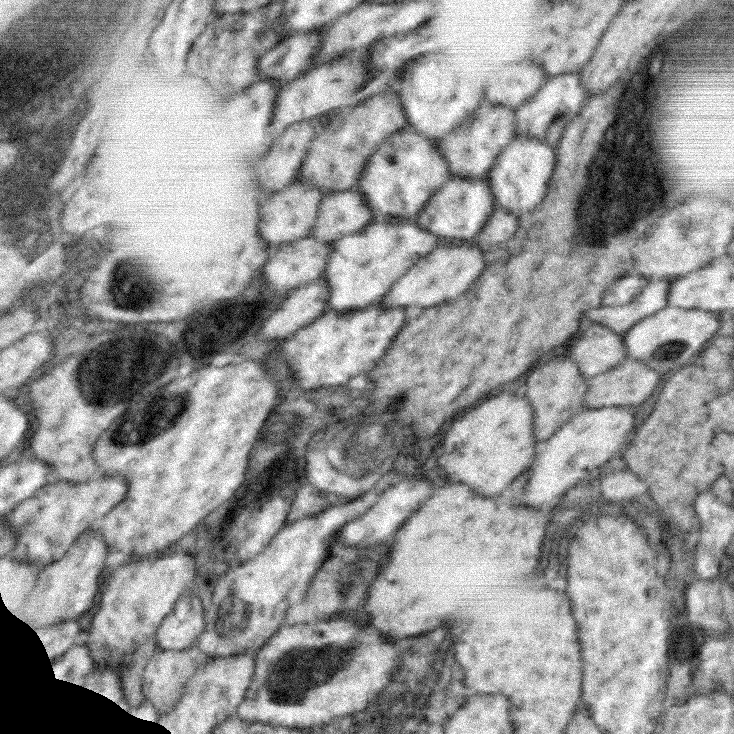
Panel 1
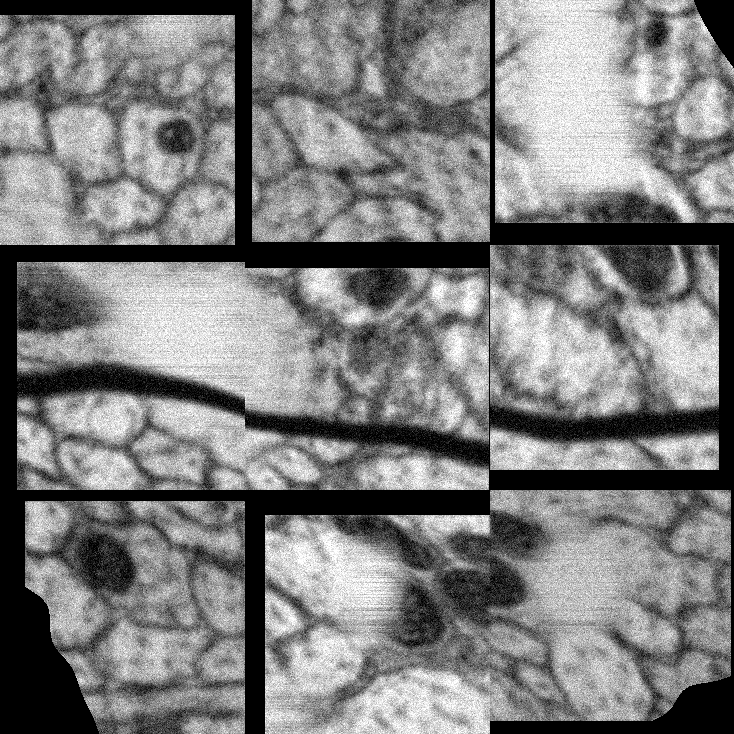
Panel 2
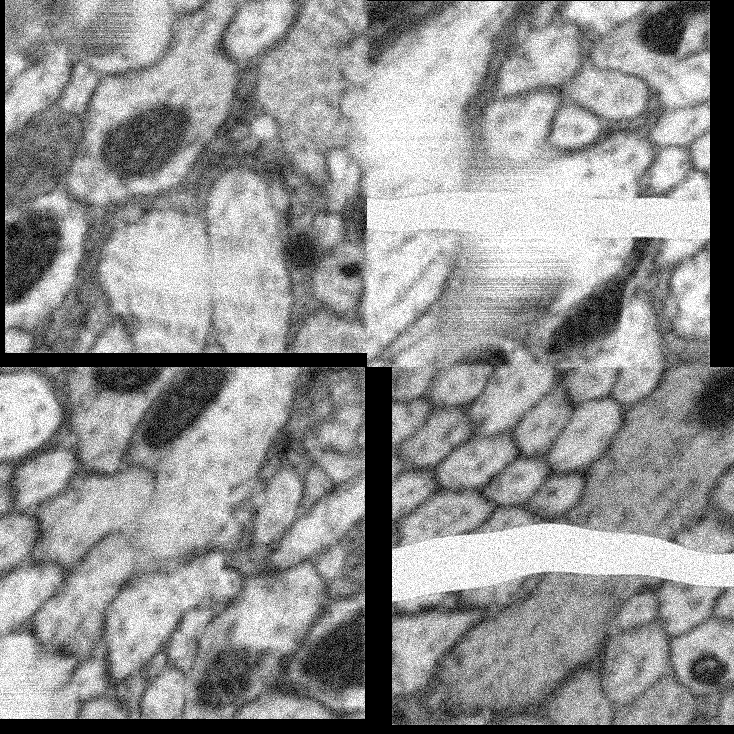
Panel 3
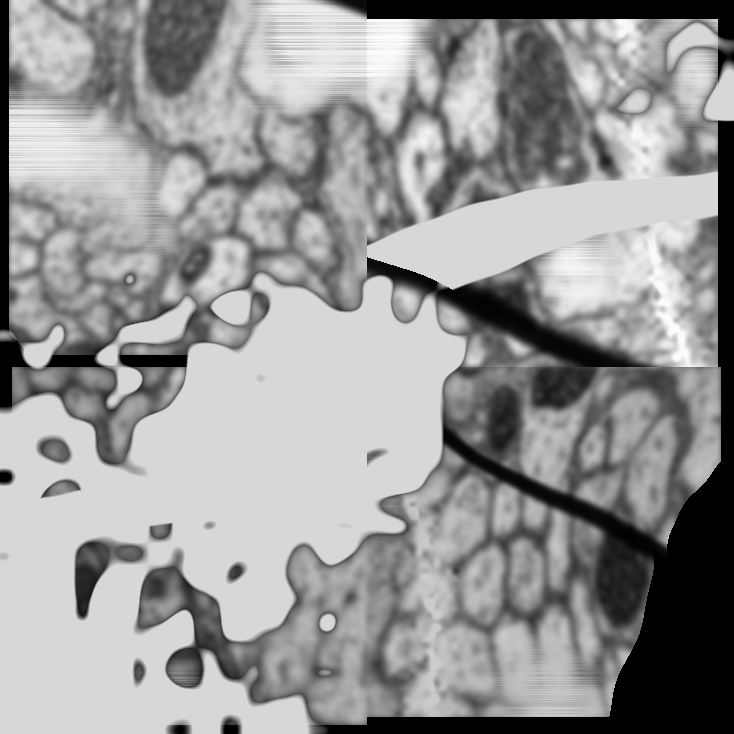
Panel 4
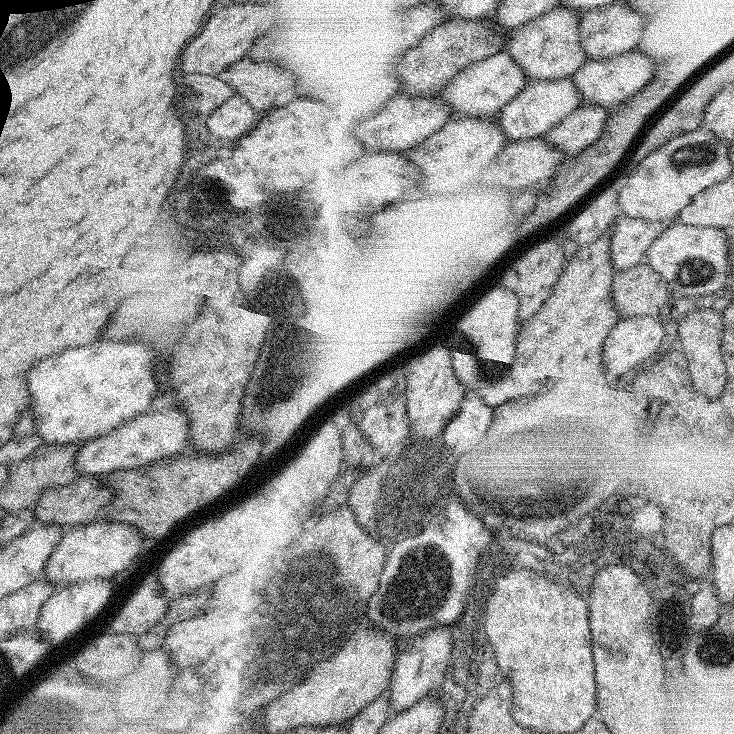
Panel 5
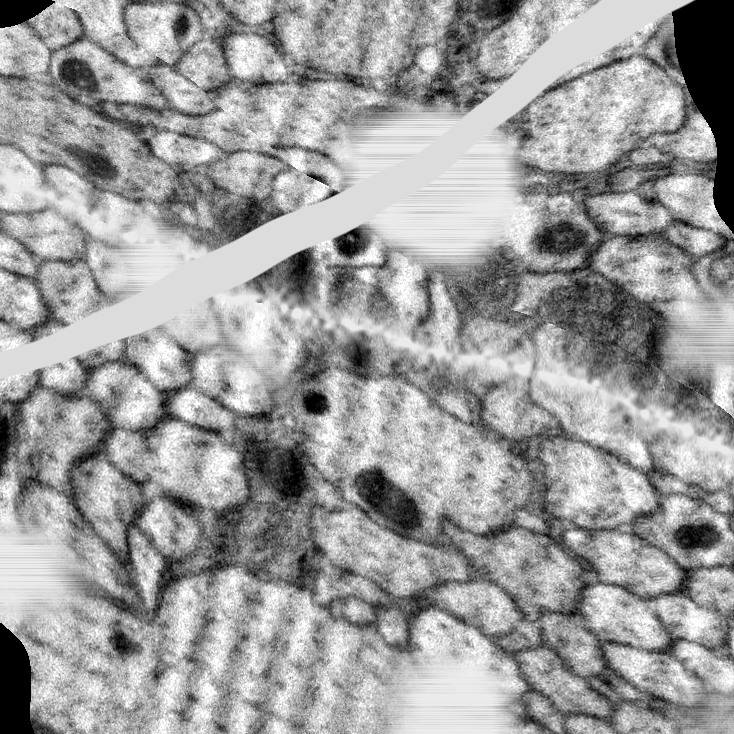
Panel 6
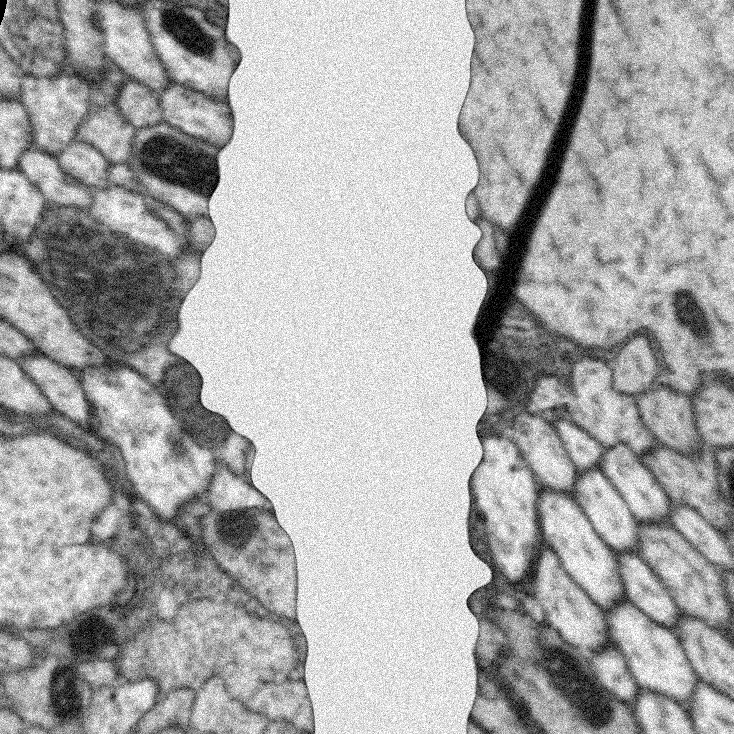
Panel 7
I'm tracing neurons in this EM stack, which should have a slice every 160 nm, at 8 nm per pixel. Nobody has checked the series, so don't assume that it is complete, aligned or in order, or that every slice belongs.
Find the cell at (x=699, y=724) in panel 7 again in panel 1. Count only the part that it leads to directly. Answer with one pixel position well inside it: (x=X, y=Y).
(x=506, y=86)

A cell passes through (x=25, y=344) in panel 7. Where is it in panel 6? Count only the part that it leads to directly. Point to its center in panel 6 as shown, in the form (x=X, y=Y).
(x=701, y=242)

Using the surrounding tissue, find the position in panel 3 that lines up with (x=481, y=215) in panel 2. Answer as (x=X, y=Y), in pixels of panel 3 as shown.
(x=92, y=132)

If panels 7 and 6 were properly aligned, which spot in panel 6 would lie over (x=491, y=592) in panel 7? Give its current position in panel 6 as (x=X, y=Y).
(x=159, y=184)

